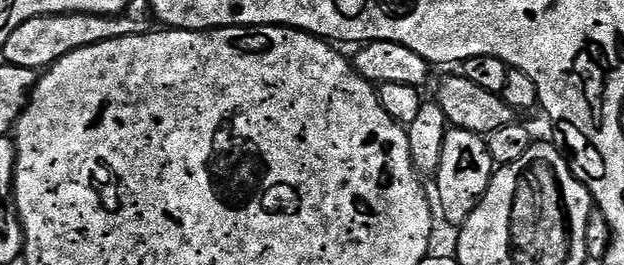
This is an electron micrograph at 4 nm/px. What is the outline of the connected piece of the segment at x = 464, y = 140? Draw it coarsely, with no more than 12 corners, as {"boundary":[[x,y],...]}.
{"boundary":[[445,134],[437,208],[462,226],[496,167],[484,137]]}

